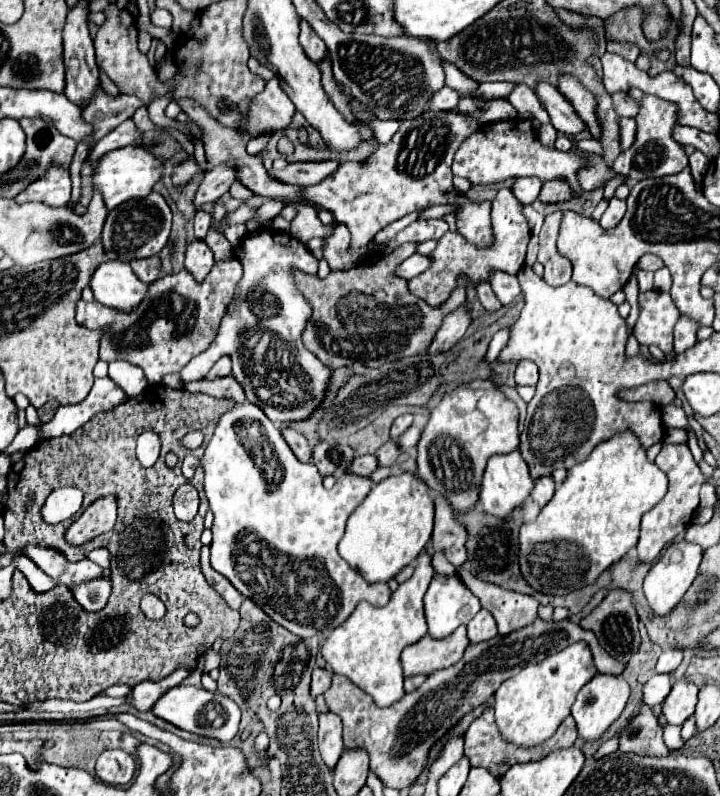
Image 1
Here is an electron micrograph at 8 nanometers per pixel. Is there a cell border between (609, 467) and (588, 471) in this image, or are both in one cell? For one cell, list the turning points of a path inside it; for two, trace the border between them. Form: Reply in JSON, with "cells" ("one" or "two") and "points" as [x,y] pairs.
{"cells":"one","points":[[598,471]]}

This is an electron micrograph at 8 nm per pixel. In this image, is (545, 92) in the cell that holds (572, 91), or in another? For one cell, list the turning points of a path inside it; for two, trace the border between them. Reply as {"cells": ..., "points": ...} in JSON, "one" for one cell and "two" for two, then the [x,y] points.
{"cells":"two","points":[[556,86],[559,93],[571,103],[577,115],[586,123],[586,128]]}

